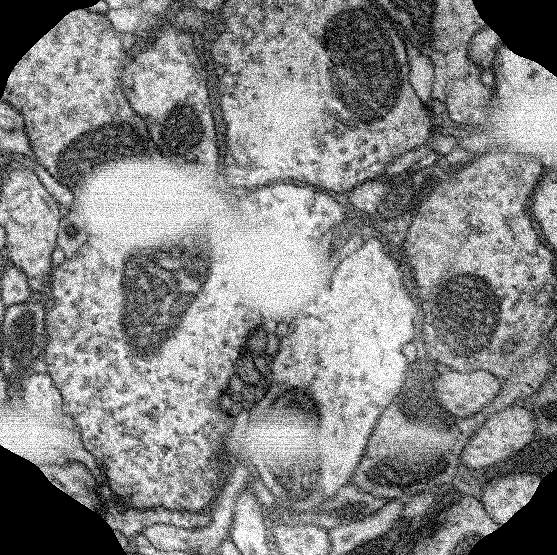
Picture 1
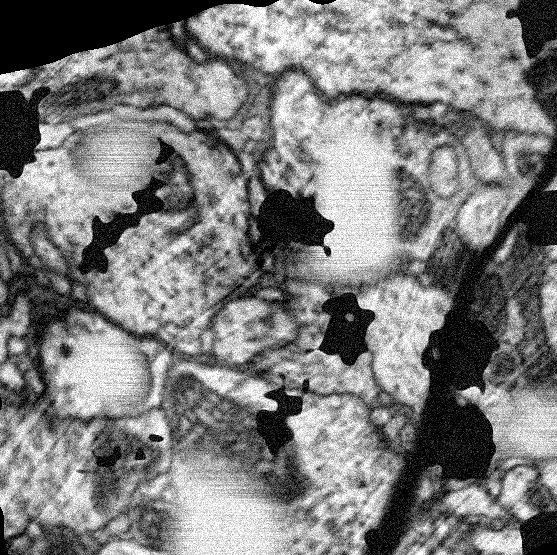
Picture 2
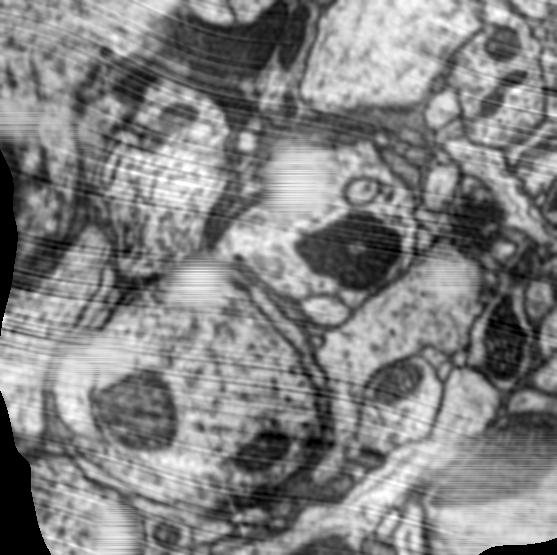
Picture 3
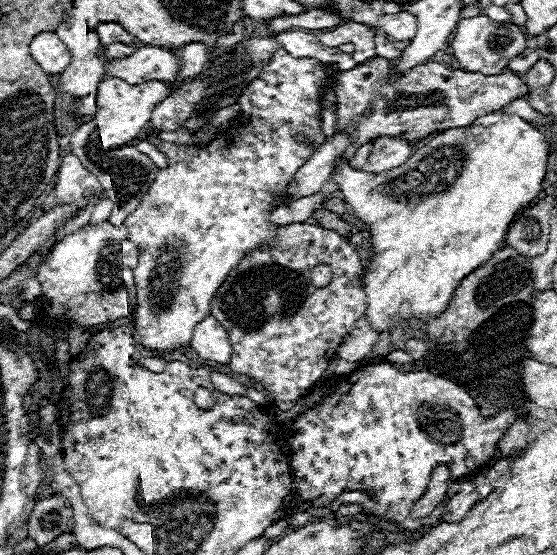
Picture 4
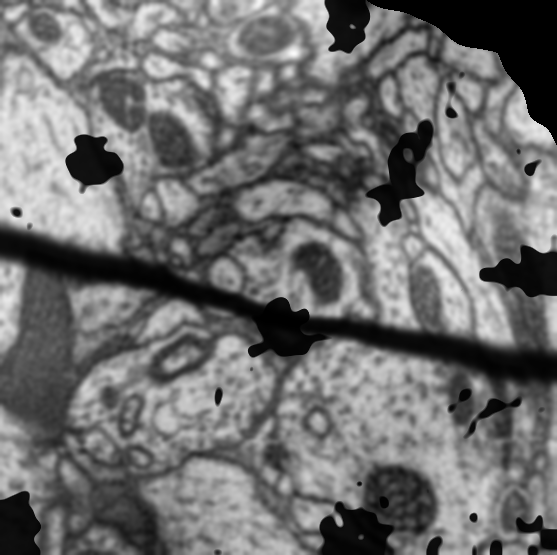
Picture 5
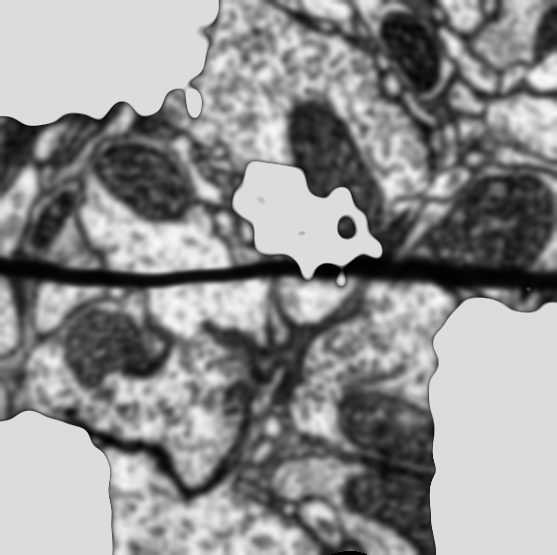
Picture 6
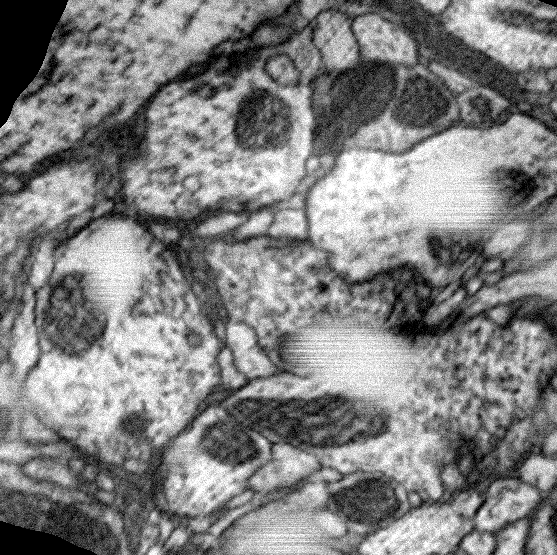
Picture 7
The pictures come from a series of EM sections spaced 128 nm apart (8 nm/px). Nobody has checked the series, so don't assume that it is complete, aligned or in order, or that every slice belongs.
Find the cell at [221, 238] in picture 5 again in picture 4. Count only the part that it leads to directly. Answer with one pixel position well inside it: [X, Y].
[327, 221]

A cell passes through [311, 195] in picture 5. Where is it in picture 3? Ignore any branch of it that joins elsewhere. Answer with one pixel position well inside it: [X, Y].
[438, 191]

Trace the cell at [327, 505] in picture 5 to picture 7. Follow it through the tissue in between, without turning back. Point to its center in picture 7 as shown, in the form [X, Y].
[23, 348]

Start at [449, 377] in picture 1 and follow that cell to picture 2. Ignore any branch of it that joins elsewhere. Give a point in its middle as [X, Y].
[477, 223]

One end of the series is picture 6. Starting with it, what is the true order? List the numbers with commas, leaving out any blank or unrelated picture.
6, 1, 2, 7, 4, 3, 5

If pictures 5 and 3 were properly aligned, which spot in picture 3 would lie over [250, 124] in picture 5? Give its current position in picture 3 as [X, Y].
[500, 174]

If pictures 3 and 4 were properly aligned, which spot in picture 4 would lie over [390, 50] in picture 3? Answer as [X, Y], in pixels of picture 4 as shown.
[440, 197]

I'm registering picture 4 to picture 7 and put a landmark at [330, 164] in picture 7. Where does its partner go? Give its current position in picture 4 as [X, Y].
[421, 341]

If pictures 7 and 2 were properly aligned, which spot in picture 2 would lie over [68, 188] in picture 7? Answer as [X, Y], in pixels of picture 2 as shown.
[232, 89]

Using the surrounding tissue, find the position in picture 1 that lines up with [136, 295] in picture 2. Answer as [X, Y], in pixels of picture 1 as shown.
[250, 116]

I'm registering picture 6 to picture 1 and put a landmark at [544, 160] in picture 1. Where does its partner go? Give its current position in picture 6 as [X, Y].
[186, 504]

